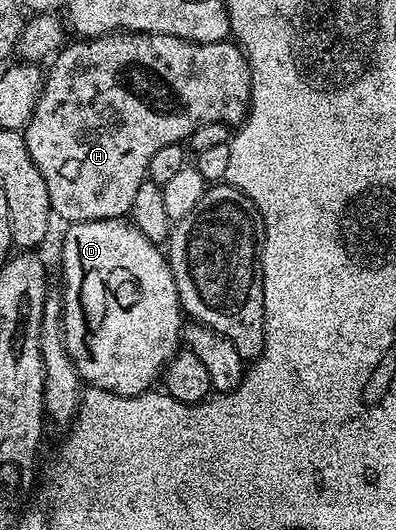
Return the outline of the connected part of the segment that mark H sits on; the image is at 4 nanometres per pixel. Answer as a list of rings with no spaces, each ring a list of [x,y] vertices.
[[[115,32],[109,36],[78,38],[75,44],[67,43],[53,57],[54,65],[45,73],[42,81],[42,92],[39,94],[34,113],[24,127],[28,154],[32,154],[32,162],[36,162],[36,170],[44,174],[44,186],[48,186],[48,202],[50,211],[65,222],[80,220],[117,220],[125,217],[132,206],[132,197],[140,190],[143,180],[148,176],[148,162],[152,162],[152,154],[164,146],[182,144],[200,126],[208,126],[212,122],[241,125],[250,112],[250,67],[246,61],[246,53],[237,43],[229,39],[211,44],[196,44],[181,40],[168,34],[152,34],[151,32]]]

